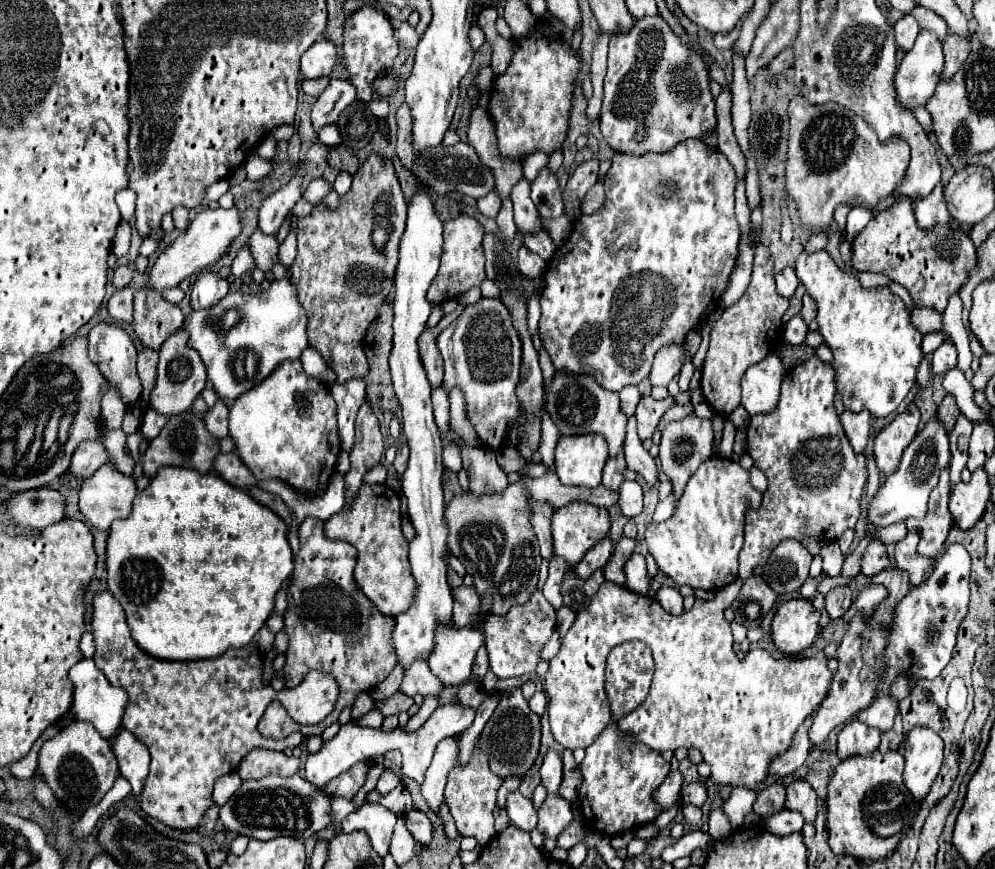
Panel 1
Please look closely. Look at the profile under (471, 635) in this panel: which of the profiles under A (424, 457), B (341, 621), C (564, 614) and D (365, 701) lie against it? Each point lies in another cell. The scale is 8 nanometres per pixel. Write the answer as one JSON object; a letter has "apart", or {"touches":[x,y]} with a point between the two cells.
{"A":{"touches":[435,633]},"B":"apart","C":"apart","D":"apart"}

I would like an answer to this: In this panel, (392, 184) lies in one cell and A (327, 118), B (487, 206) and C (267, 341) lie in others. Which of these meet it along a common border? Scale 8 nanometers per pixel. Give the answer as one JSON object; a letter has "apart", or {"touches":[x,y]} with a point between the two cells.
{"A":"apart","B":"apart","C":{"touches":[301,306]}}

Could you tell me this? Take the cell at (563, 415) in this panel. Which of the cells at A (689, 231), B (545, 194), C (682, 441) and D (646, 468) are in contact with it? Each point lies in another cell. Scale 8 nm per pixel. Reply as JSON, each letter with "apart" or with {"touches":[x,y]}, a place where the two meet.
{"A":{"touches":[592,375]},"B":"apart","C":"apart","D":{"touches":[626,433]}}

